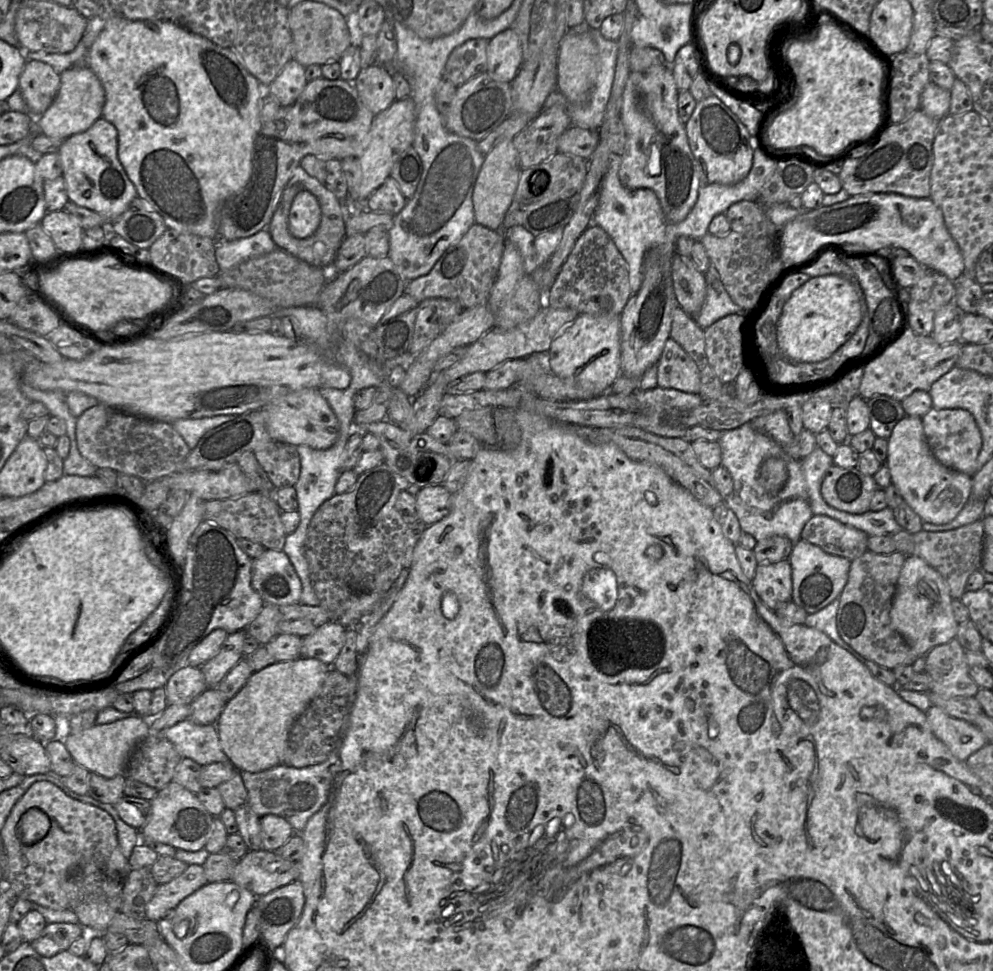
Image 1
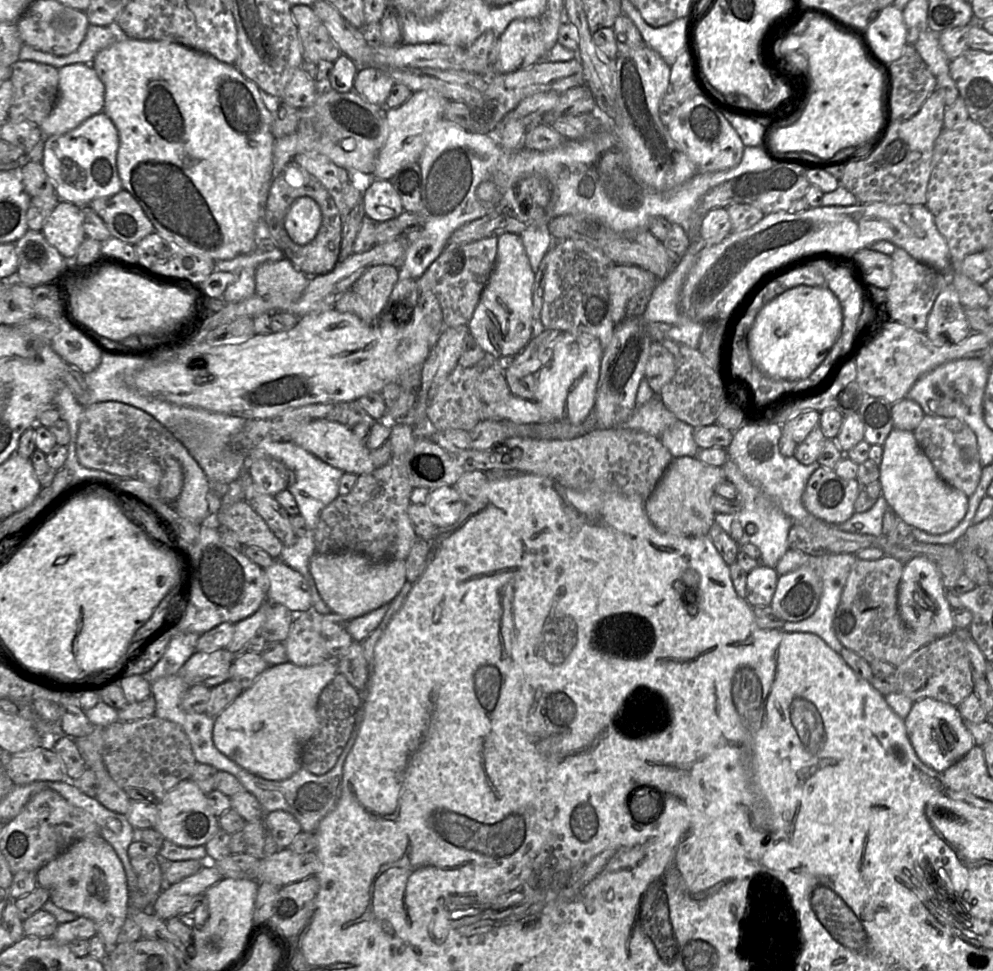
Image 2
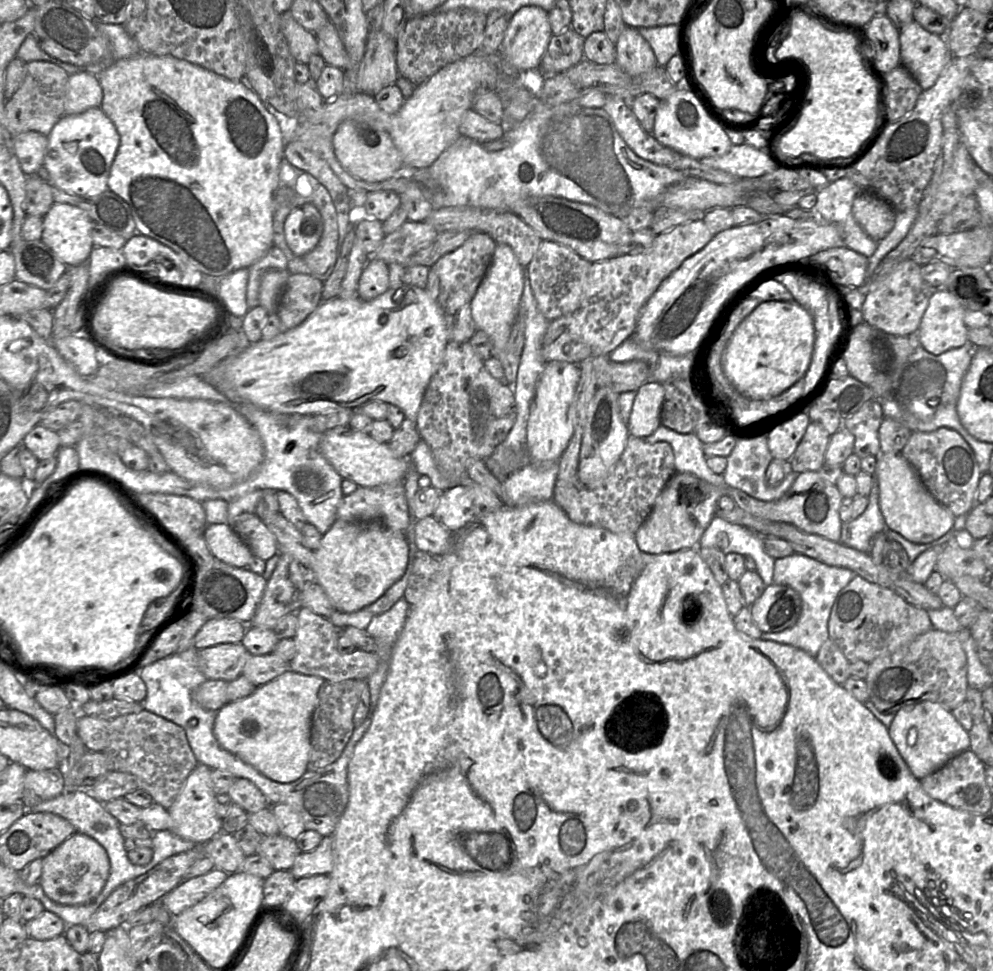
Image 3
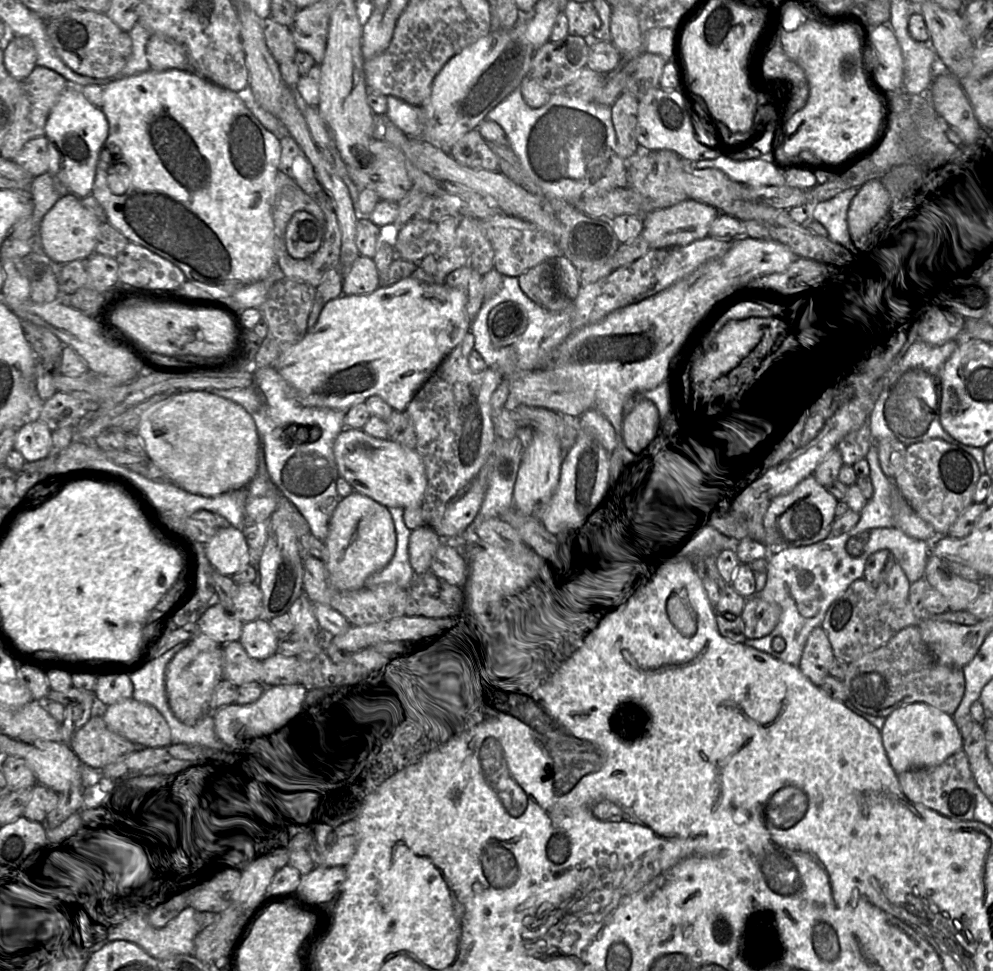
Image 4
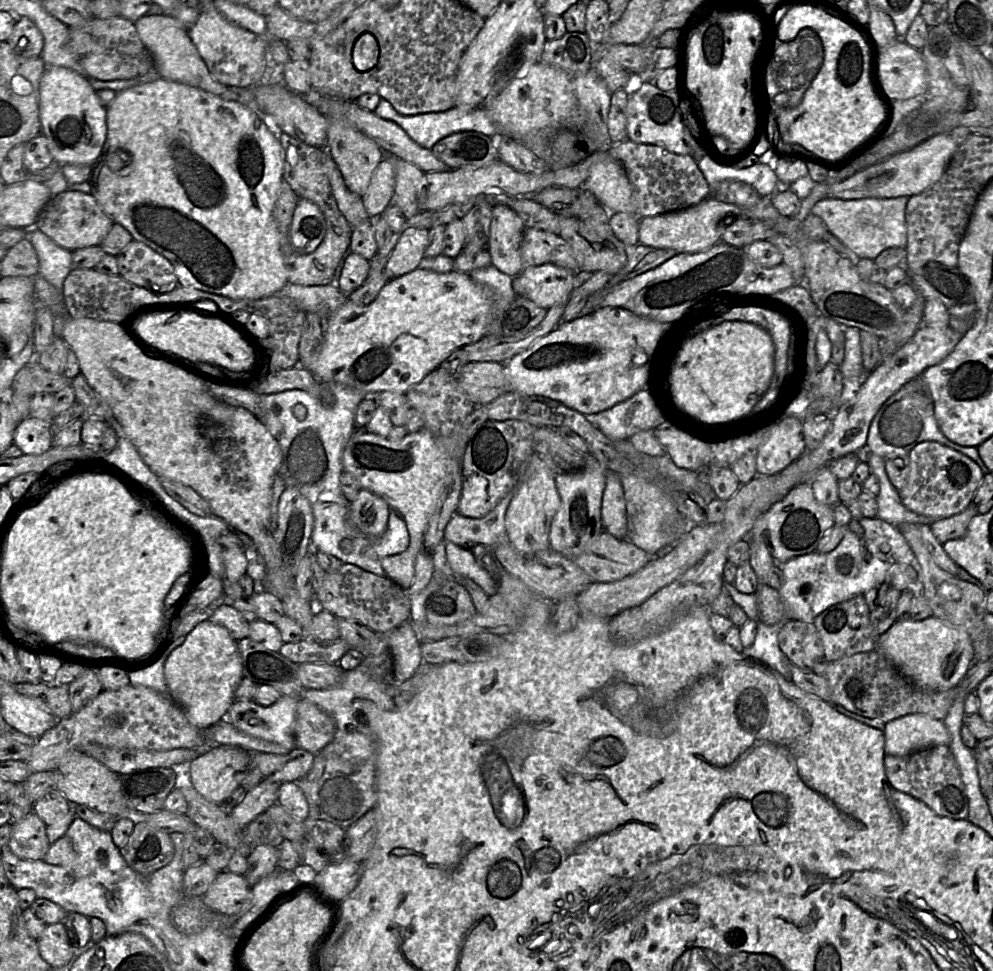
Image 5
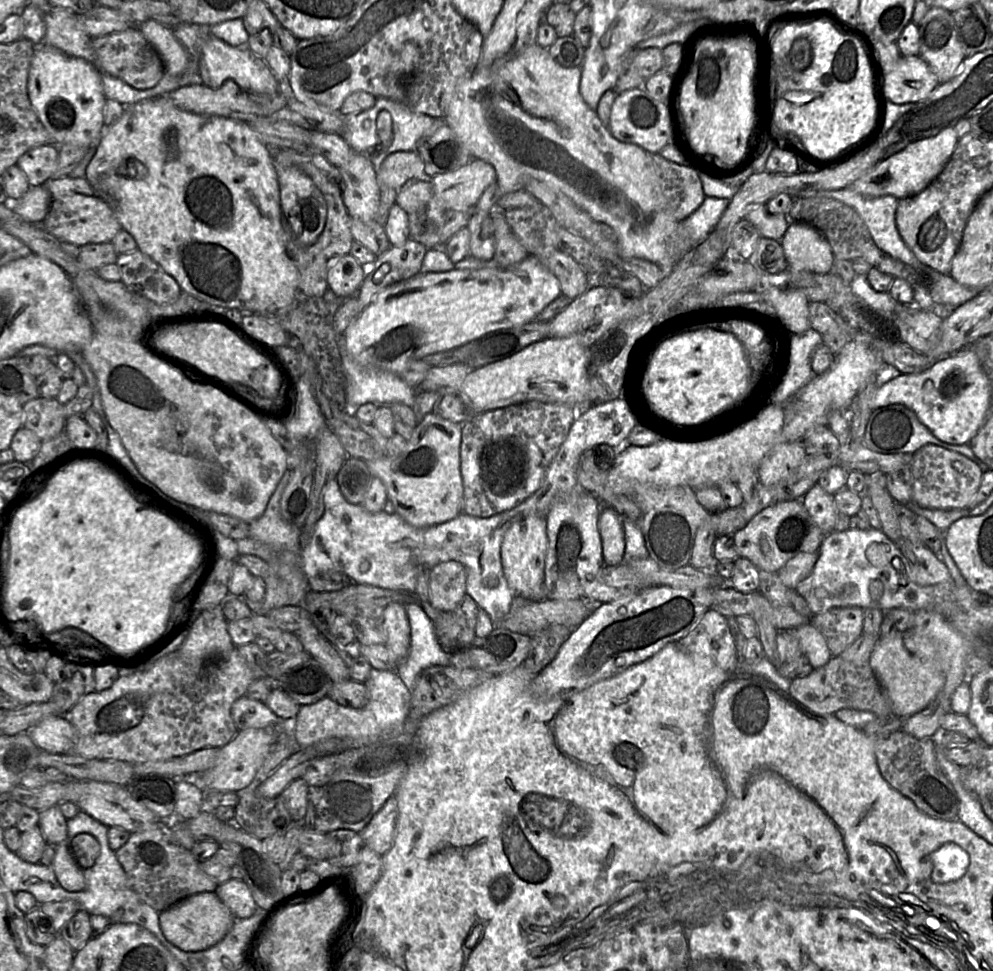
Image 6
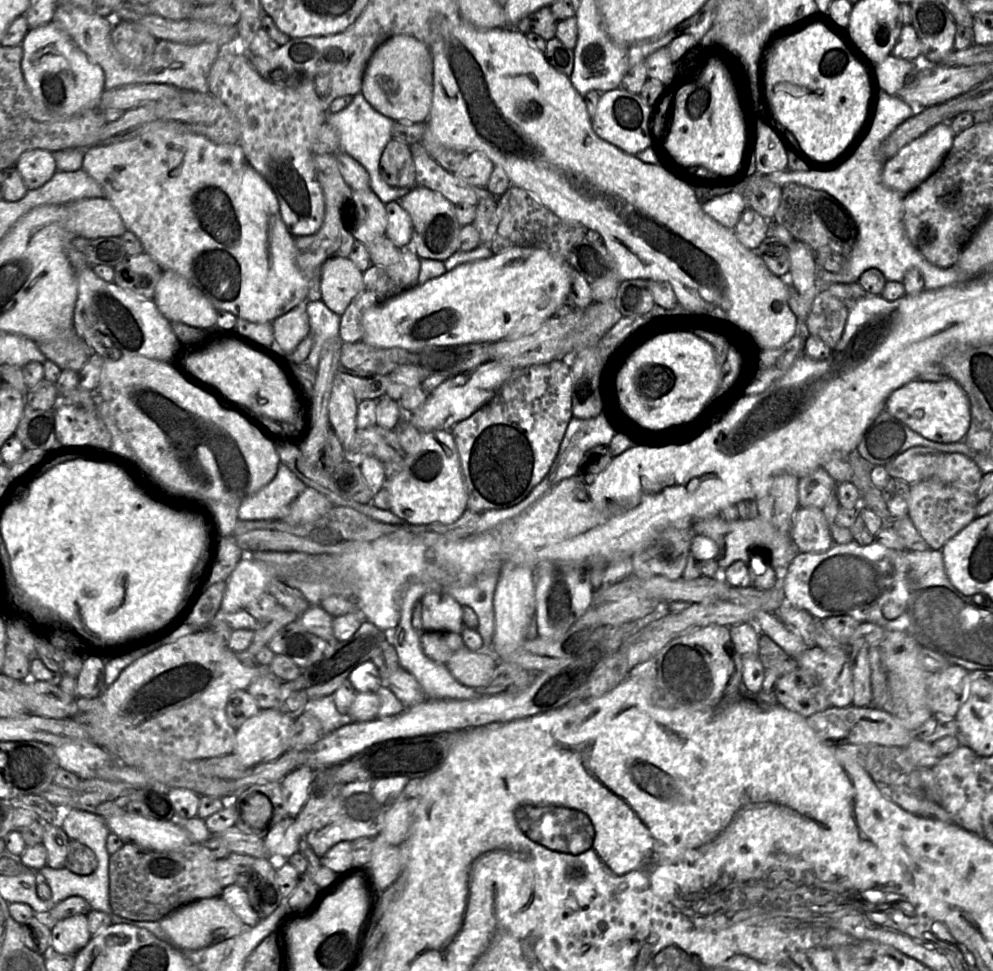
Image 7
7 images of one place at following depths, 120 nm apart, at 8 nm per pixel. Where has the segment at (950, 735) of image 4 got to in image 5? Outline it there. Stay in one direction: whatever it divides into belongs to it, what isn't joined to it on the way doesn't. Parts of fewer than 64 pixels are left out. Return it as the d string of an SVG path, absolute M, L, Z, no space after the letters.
M908 714L885 723L885 754L905 756L936 745L949 746L943 720L923 714Z

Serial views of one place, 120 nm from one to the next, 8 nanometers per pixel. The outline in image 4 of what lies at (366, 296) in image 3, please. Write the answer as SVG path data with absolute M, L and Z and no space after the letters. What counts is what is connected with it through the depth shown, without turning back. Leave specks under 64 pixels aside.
M360 256L343 278L342 295L368 295L381 285L381 278L373 259Z

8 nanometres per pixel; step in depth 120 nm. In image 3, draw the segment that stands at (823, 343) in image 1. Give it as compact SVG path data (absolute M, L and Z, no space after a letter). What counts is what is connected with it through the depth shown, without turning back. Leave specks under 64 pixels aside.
M762 302L733 331L721 352L719 365L724 376L742 395L767 400L804 377L814 340L813 319L797 302Z

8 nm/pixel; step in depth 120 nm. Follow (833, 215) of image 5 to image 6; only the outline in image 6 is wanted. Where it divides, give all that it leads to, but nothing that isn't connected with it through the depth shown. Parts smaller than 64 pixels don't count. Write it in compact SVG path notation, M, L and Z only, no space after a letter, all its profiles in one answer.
M851 187L839 190L818 192L826 198L834 199L852 207L866 224L875 245L890 255L909 265L923 265L901 238L896 226L896 210L899 199L891 195L868 197L854 191Z

